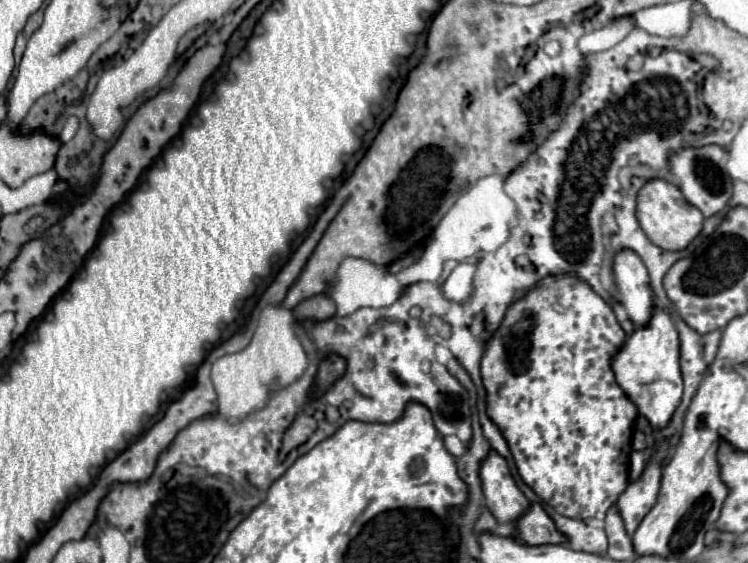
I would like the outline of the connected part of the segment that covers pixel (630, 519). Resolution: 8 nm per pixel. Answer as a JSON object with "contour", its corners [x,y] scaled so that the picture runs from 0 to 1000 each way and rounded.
{"contour":[[[886,782],[873,803],[870,813],[860,835],[860,842],[852,853],[844,853],[838,860],[838,870],[828,881],[828,909],[833,917],[838,948],[846,948],[854,934],[854,927],[862,920],[865,906],[876,899],[878,877],[881,877],[881,856],[884,856],[884,835],[886,817],[894,813],[900,803],[900,789],[894,782]]]}

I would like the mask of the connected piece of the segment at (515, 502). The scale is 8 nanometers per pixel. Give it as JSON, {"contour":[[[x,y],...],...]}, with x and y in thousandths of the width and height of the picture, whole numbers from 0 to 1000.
{"contour":[[[654,799],[654,806],[643,821],[640,845],[654,909],[667,927],[686,931],[705,906],[707,888],[686,856],[675,813],[667,810],[662,799]]]}

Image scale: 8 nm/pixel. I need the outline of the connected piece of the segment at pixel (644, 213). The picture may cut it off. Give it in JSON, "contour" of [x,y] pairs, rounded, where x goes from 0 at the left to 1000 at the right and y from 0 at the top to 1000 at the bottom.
{"contour":[[[873,316],[862,323],[852,345],[852,391],[857,394],[865,423],[886,444],[913,444],[934,412],[940,398],[940,380],[924,366],[910,337],[884,316]]]}

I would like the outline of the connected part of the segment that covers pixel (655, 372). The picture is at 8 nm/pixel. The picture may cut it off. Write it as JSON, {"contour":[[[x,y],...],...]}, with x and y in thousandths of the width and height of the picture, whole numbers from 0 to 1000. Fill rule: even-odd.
{"contour":[[[876,540],[868,575],[849,583],[846,593],[836,600],[833,622],[828,622],[822,643],[817,643],[817,657],[828,686],[854,725],[854,735],[860,735],[873,760],[884,760],[897,746],[910,714],[913,671],[908,654],[908,593],[886,547]]]}

